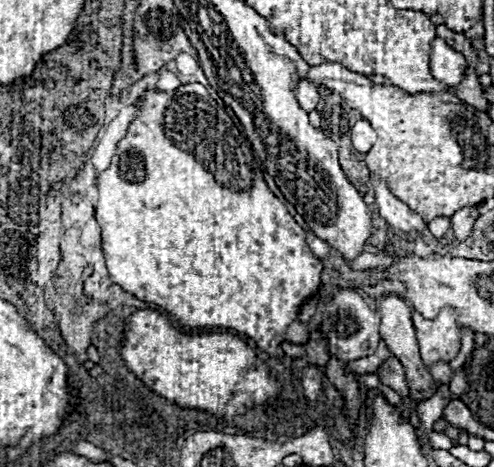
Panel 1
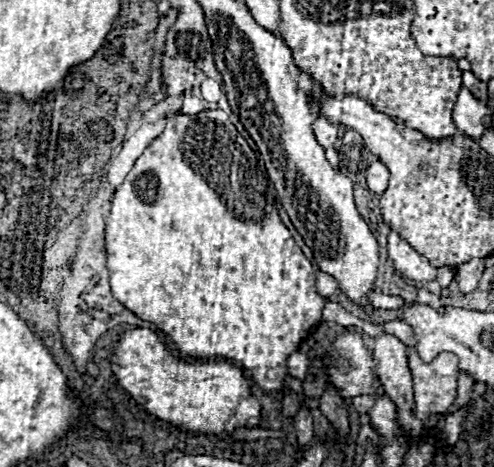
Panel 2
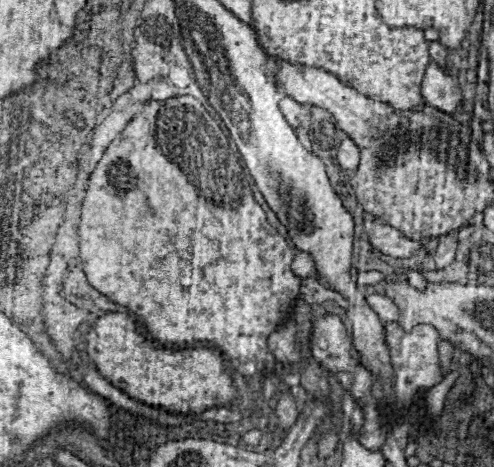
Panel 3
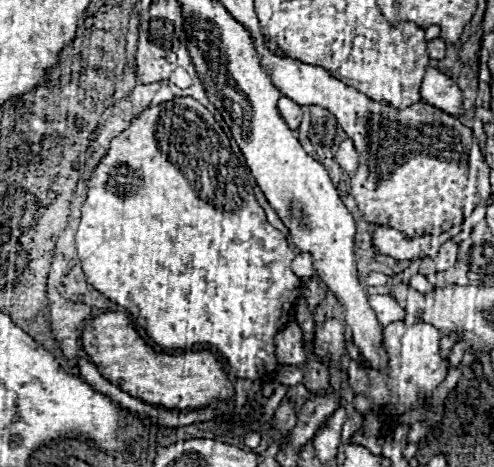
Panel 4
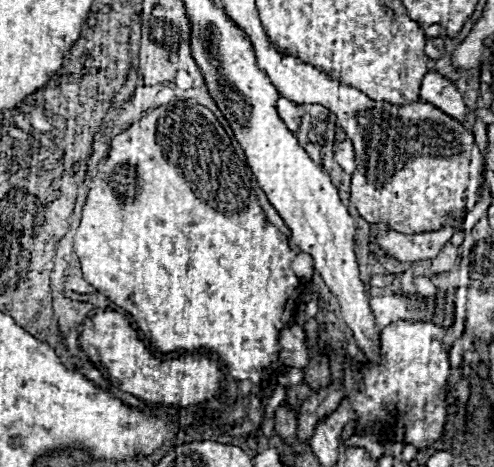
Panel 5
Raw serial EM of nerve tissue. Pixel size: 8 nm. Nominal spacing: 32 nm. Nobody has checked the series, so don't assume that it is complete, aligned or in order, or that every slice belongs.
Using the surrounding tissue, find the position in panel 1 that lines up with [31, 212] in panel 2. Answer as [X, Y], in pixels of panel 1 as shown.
[21, 205]

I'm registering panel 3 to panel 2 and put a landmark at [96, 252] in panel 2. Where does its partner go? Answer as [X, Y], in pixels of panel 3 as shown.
[71, 240]

